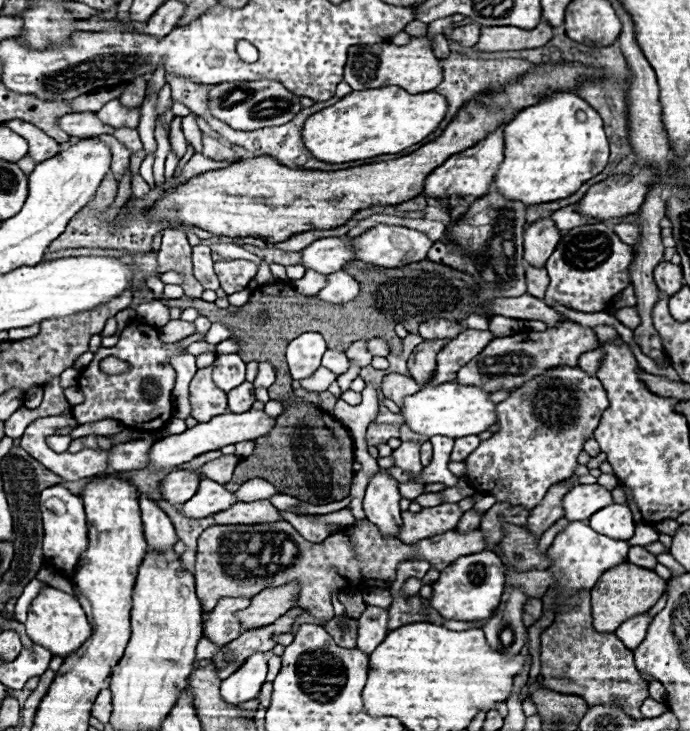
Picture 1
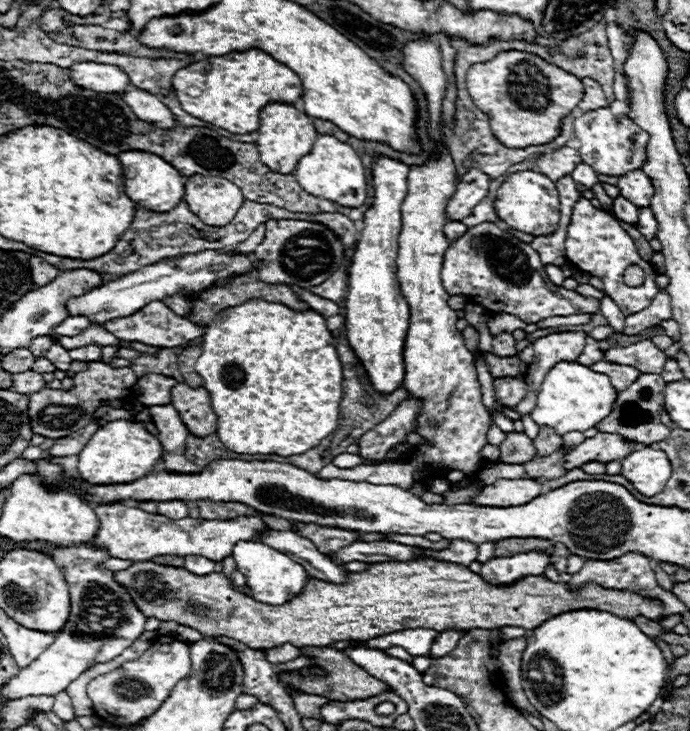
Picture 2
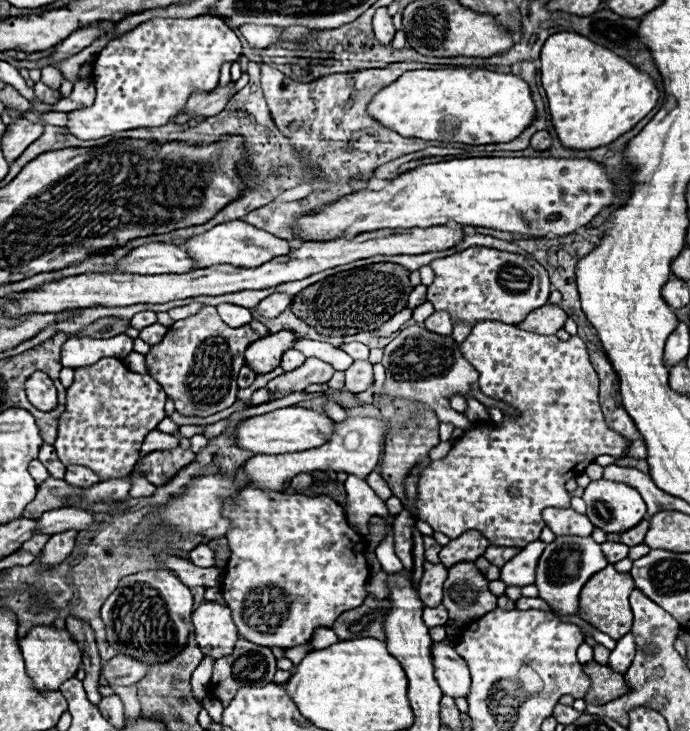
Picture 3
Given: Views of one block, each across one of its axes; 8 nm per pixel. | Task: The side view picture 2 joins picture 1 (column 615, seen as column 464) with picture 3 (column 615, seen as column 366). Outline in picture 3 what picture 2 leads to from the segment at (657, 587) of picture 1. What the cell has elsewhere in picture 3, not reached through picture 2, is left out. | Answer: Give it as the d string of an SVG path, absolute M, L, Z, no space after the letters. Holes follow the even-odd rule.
M608 564L604 570L594 574L586 584L584 590L580 592L580 608L578 616L598 628L600 632L608 634L614 640L620 640L624 634L630 632L632 628L632 610L628 604L628 596L634 590L632 576L628 572L618 572L614 564Z

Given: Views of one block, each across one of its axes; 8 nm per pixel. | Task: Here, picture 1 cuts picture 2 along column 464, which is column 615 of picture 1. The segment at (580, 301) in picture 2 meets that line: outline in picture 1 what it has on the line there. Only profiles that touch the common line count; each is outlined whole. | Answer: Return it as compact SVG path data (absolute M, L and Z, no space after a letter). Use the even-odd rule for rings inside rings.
M604 222L598 224L598 230L594 224L578 226L576 230L568 230L562 234L560 244L556 246L554 254L548 258L546 270L550 274L550 286L546 290L544 302L550 306L562 304L566 308L572 308L578 312L588 312L588 314L602 312L608 308L610 300L614 296L618 296L630 284L630 278L628 278L628 266L630 264L632 264L632 248L628 244L620 242L620 238L614 234L614 230L610 226L606 226Z

